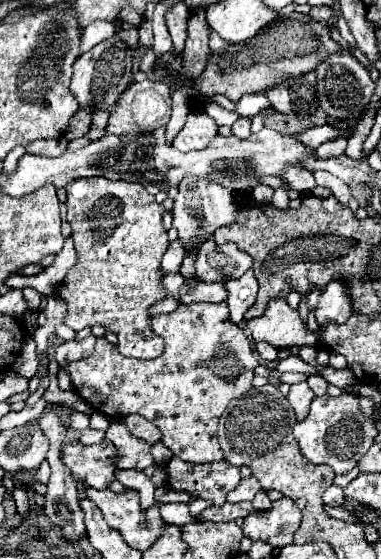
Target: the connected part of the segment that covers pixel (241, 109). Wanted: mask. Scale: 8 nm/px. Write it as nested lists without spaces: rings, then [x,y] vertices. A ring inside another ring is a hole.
[[[258,93],[258,95],[244,95],[242,97],[242,101],[238,101],[236,105],[234,105],[234,111],[238,113],[238,115],[250,115],[250,117],[254,117],[258,111],[262,111],[262,109],[270,109],[272,105],[270,105],[270,101],[266,99],[266,95],[264,93]]]

